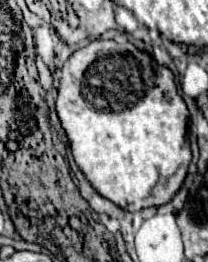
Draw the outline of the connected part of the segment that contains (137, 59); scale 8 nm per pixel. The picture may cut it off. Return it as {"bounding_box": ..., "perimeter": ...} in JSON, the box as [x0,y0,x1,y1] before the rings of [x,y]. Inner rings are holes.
{"bounding_box":[55,41,189,211],"perimeter":[[[117,41],[89,43],[87,47],[75,51],[61,69],[61,85],[55,109],[63,123],[63,129],[67,131],[75,163],[85,173],[89,183],[97,189],[97,193],[123,207],[125,211],[139,211],[145,207],[159,207],[169,203],[181,189],[189,171],[189,111],[175,89],[173,73],[169,69],[161,69],[161,79],[169,81],[169,87],[155,87],[157,71],[149,53],[139,51],[131,43]],[[161,89],[169,89],[169,103],[161,99]]]}

